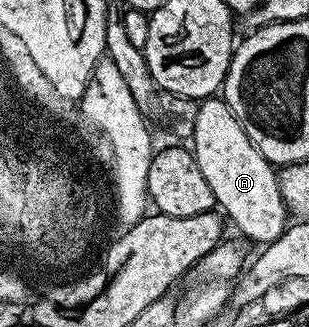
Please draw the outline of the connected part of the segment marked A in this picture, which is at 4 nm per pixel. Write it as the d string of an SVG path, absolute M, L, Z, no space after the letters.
M212 97L202 100L197 109L197 125L193 136L193 154L205 181L209 181L209 189L213 189L215 202L221 208L222 214L235 222L235 227L247 239L252 239L258 245L272 243L278 235L283 234L289 223L289 212L283 202L280 176L276 168L249 141L245 129L237 121L237 117L229 109L229 105L222 98Z

